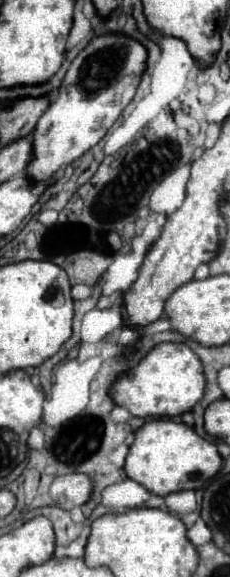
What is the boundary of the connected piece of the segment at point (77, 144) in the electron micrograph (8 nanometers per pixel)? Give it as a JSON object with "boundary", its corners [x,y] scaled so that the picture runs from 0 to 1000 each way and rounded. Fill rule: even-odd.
{"boundary":[[[439,61],[404,68],[309,109],[248,165],[222,172],[213,189],[143,224],[143,272],[117,286],[117,307],[143,314],[222,310],[265,289],[317,282],[396,255],[413,255],[526,192],[561,182],[630,123],[639,88],[613,75],[543,61]]]}

